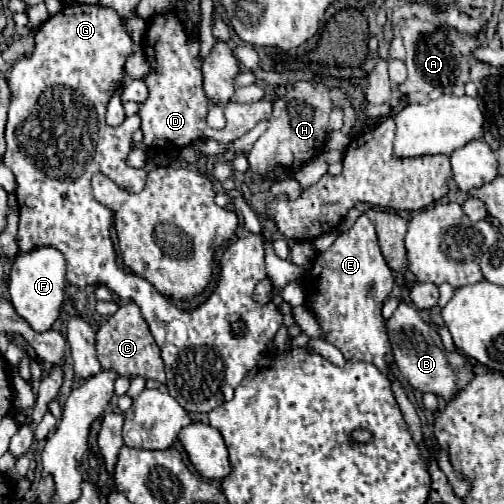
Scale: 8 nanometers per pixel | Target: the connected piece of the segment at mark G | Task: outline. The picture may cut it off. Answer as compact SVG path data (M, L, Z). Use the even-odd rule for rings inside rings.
M70 4L38 28L36 50L32 52L32 56L24 56L14 62L8 76L10 108L6 124L8 148L4 154L4 164L14 172L18 182L18 246L24 252L32 250L36 244L54 246L66 258L66 280L70 284L80 288L84 288L86 284L104 284L122 300L134 300L140 306L142 318L148 322L150 332L162 350L162 360L166 364L166 388L170 396L176 398L178 404L188 412L210 412L226 400L232 400L236 386L266 354L270 340L282 326L282 314L276 310L274 304L260 306L252 298L254 286L262 278L266 278L262 234L250 234L230 242L228 250L224 250L222 256L222 272L216 290L202 306L192 312L178 310L172 300L160 296L160 292L148 280L140 276L130 276L122 268L118 268L116 252L108 236L112 226L112 212L94 200L90 178L94 172L104 172L112 182L116 182L120 188L126 188L128 192L140 192L146 184L146 172L130 168L126 164L126 156L132 146L132 130L136 130L136 124L140 128L140 116L134 114L132 118L126 118L120 128L112 128L104 122L104 112L112 88L118 78L126 78L124 62L138 50L140 46L128 36L124 24L120 22L120 16L112 8L104 8L98 4ZM234 322L244 324L240 336L234 336L230 332L230 326Z

